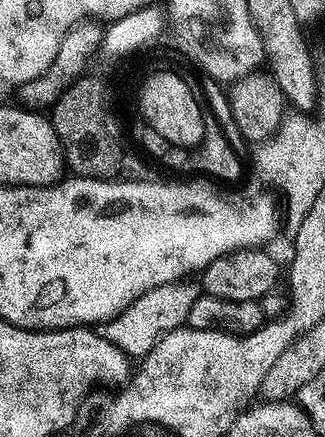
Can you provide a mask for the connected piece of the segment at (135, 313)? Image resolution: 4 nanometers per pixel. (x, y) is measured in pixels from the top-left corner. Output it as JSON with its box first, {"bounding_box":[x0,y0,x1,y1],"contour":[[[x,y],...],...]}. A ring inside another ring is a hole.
{"bounding_box":[104,278,201,358],"contour":[[[194,278],[176,279],[158,285],[138,297],[118,317],[109,319],[104,328],[105,337],[130,358],[143,358],[156,346],[161,335],[183,327],[188,320],[191,305],[200,298],[201,283]]]}

